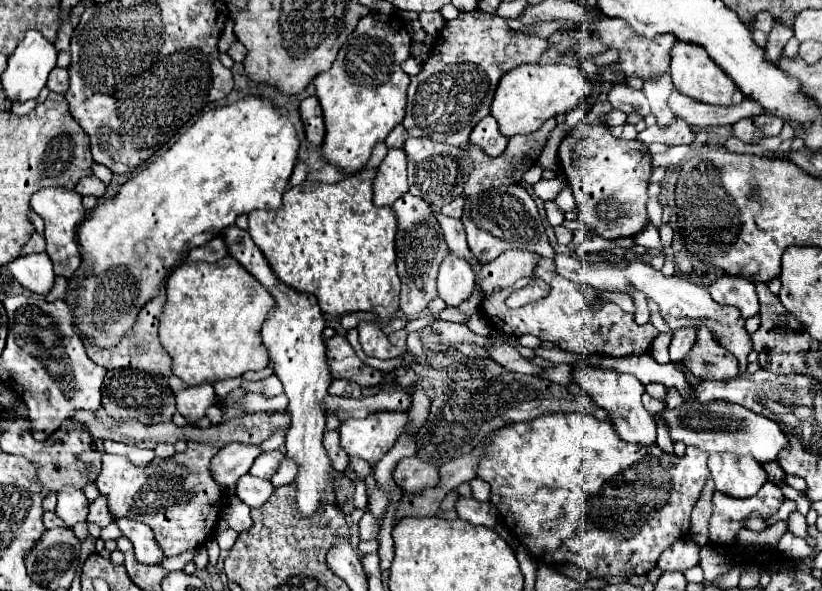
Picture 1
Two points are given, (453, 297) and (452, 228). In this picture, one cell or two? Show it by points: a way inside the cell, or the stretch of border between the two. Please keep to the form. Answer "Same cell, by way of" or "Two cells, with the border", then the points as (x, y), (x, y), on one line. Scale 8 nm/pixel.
Two cells, with the border (449, 250), (452, 251), (453, 254), (459, 255), (460, 257), (467, 259), (472, 264), (472, 267), (476, 269)

